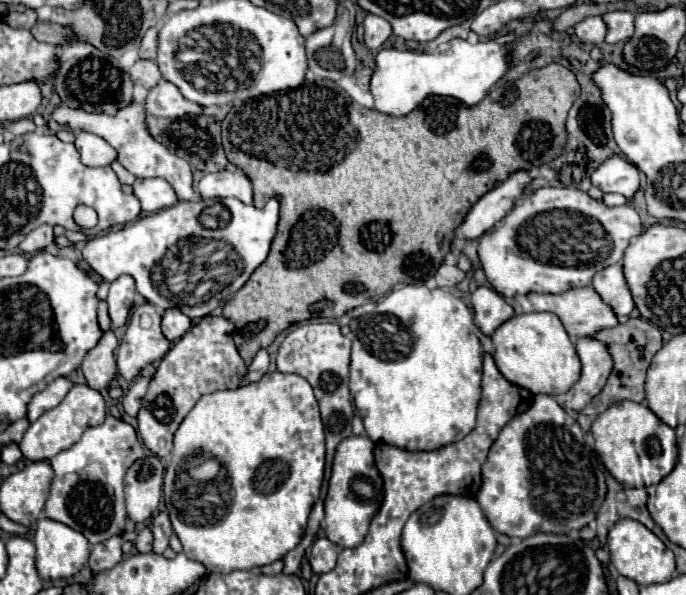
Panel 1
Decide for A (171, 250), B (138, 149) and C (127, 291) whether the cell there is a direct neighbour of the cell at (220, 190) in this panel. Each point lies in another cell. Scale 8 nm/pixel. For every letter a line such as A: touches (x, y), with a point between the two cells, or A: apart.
A: touches (228, 198)
B: touches (197, 191)
C: apart

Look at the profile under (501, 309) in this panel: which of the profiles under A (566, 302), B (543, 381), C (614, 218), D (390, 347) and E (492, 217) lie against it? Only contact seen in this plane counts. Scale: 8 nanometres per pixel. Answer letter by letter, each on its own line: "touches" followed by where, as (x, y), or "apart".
A: apart
B: touches (500, 325)
C: touches (495, 291)
D: touches (473, 321)
E: apart

